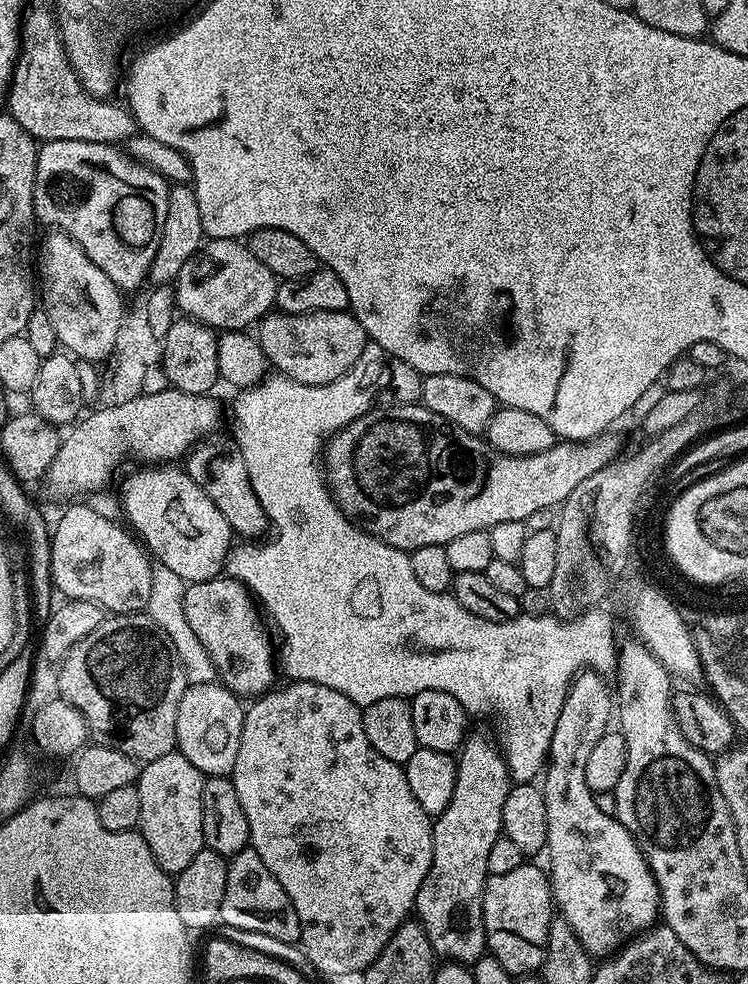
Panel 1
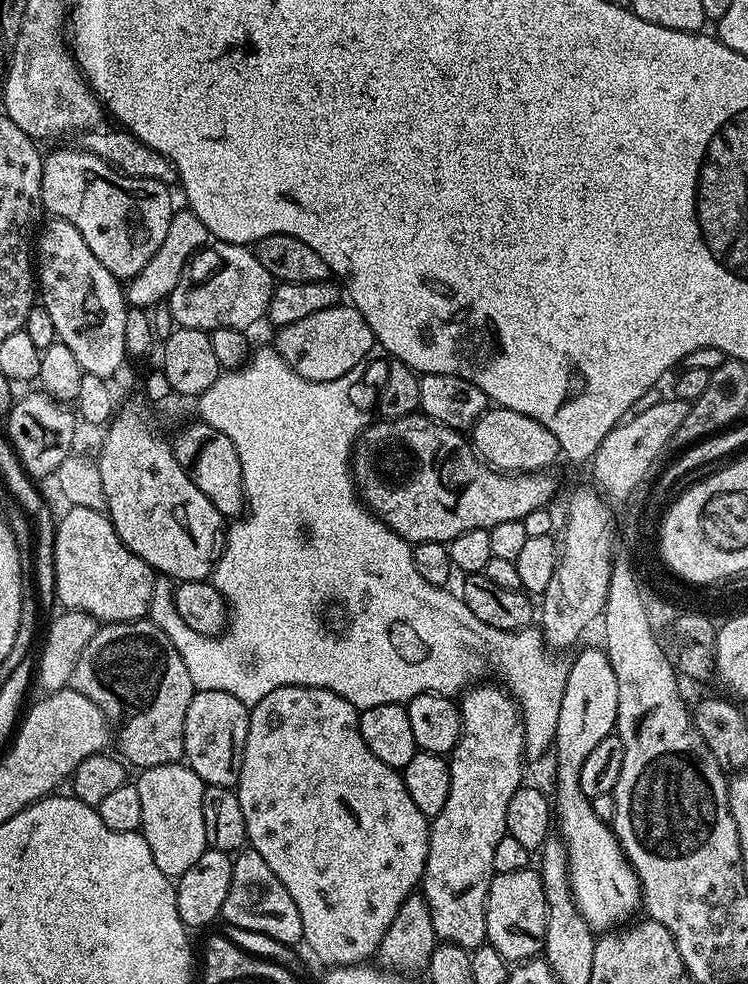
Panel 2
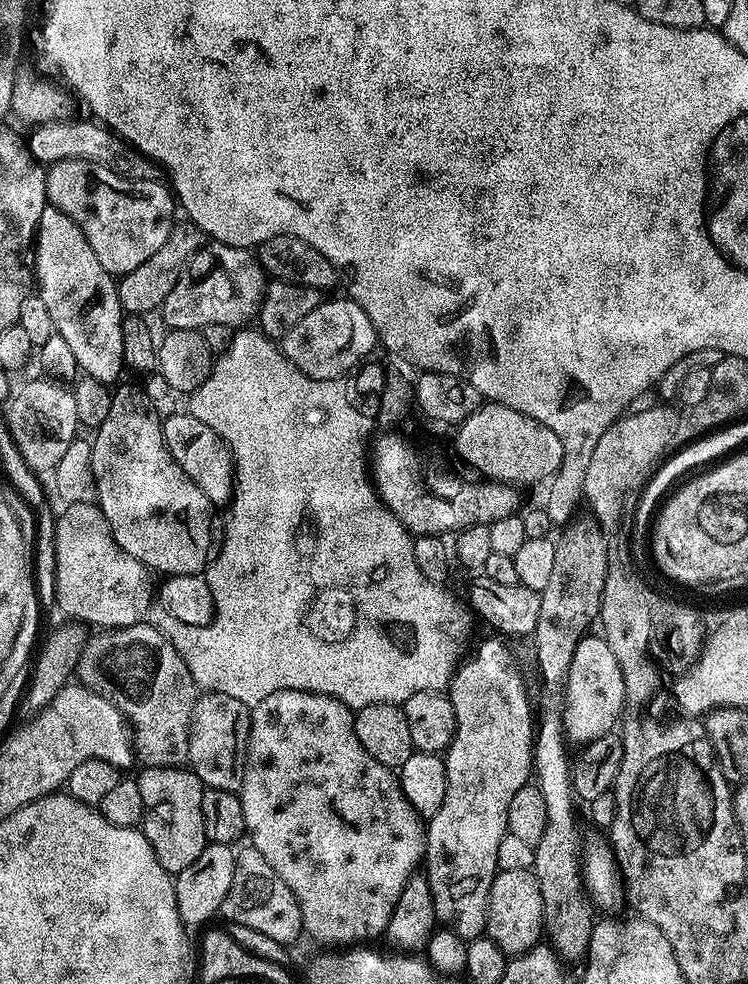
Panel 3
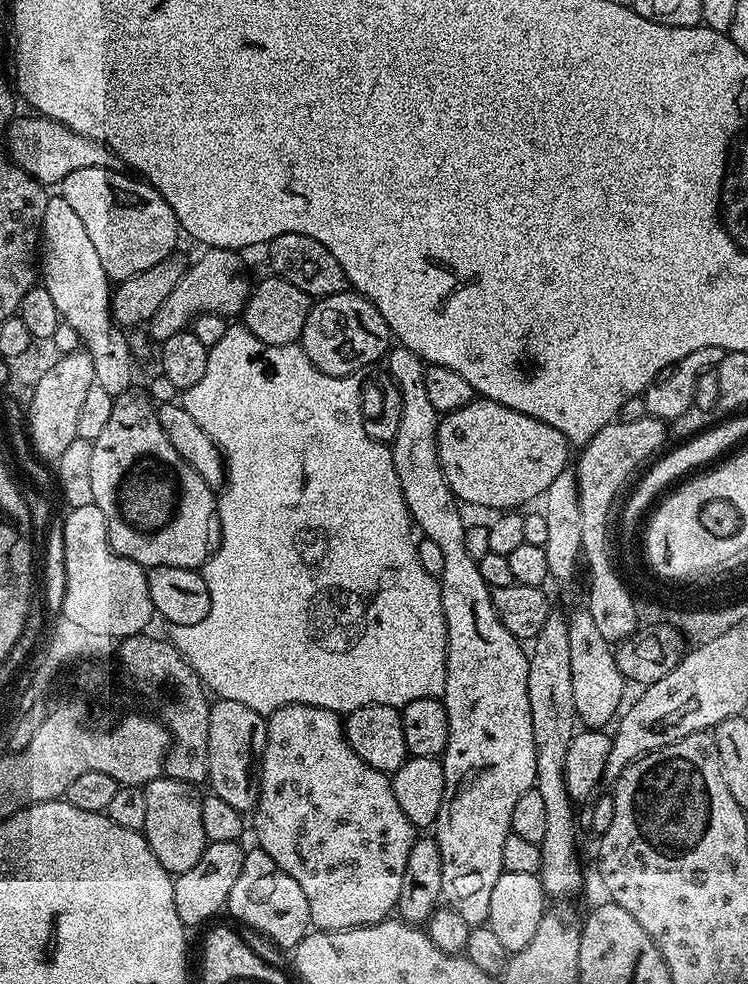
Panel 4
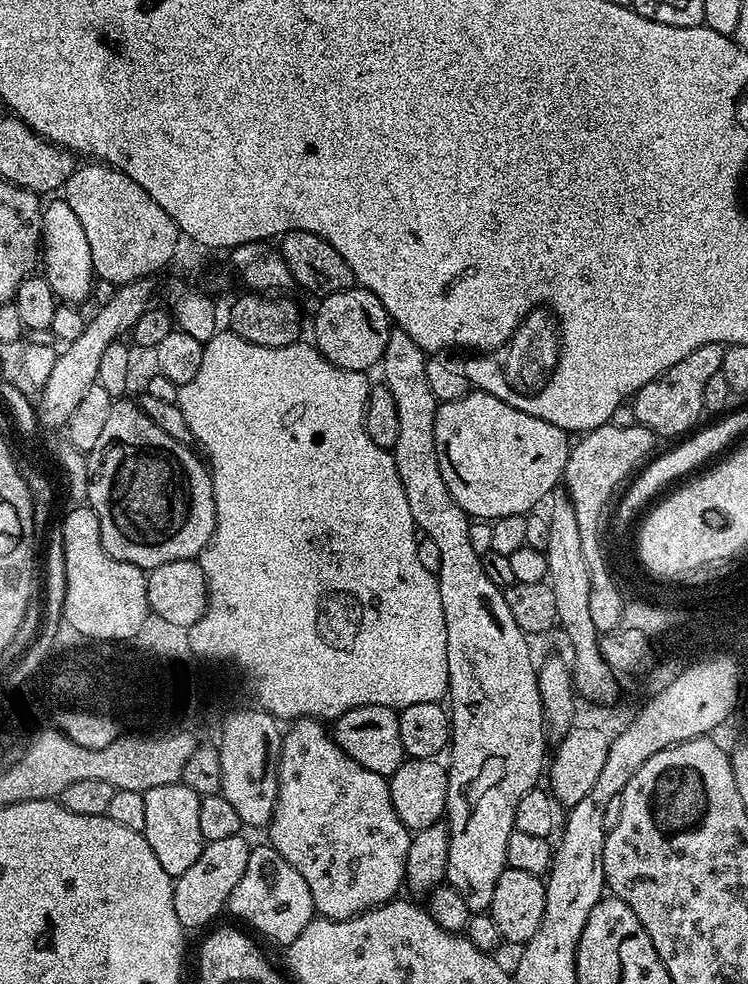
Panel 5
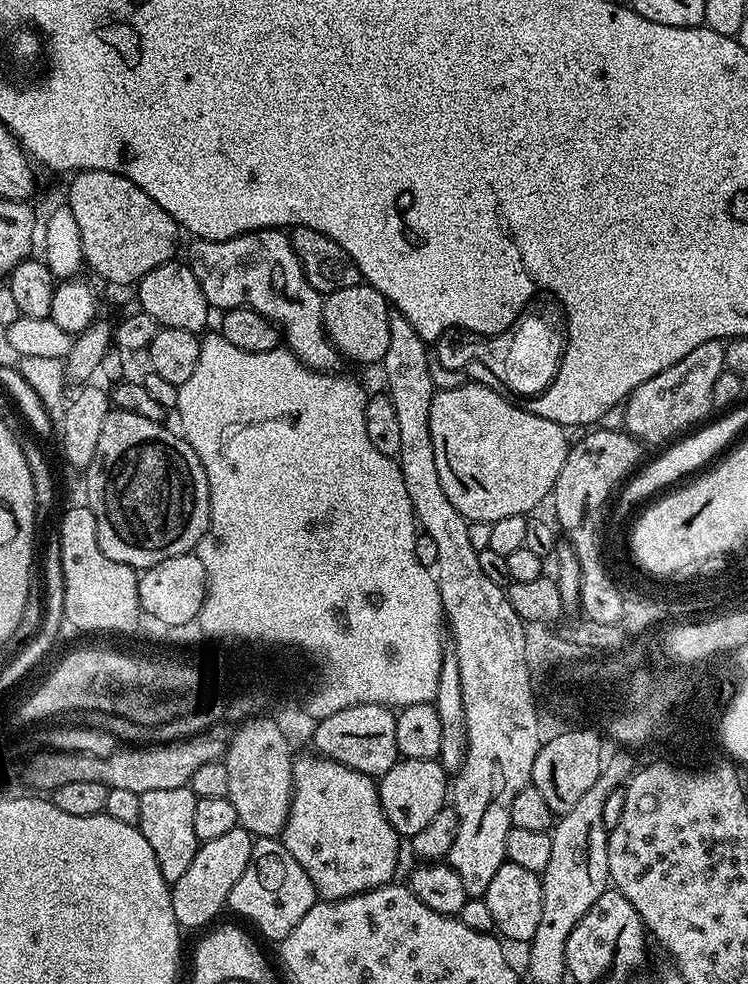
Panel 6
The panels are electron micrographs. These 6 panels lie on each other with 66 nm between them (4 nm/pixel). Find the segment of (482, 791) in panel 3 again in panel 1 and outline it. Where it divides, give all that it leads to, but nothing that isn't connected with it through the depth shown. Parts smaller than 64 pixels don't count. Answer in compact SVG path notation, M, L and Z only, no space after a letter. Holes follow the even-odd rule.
M469 735L459 749L456 760L454 798L450 806L446 806L446 810L435 817L432 826L432 861L418 890L414 909L418 922L426 930L426 938L430 938L433 953L437 957L444 956L440 958L445 961L471 966L485 955L488 939L484 929L484 883L489 877L486 858L490 858L490 846L494 846L494 842L502 835L502 806L513 783L497 741Z

